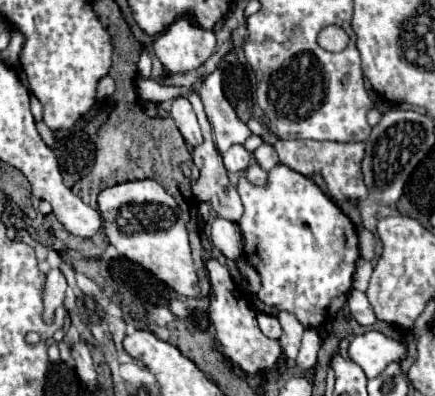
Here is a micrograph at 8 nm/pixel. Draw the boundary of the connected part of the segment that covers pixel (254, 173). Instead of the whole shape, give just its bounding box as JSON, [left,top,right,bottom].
[245,165,267,185]

